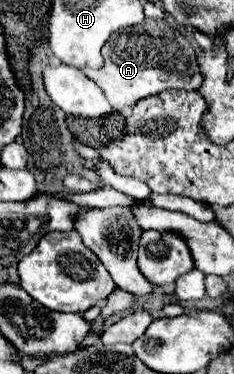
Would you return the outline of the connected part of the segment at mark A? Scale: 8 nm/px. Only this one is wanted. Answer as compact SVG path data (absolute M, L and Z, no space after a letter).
M145 18L141 24L127 30L115 32L109 48L103 50L103 66L99 70L89 68L87 76L103 88L115 110L131 108L141 98L159 94L163 90L199 90L203 84L197 52L189 40L177 28L171 28L165 20L151 18Z

